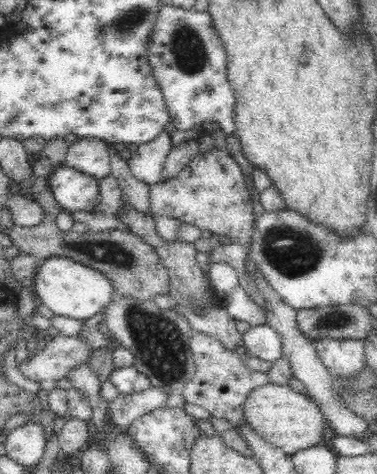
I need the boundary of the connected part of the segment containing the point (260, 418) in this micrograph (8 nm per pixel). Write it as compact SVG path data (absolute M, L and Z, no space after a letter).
M266 383L252 389L243 404L244 418L264 441L290 456L302 449L324 443L328 422L320 407L308 395L294 391L290 385Z

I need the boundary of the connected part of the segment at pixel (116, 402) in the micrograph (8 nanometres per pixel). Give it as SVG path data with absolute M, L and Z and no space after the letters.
M154 386L145 391L122 394L109 402L108 421L112 427L118 427L118 431L126 431L128 425L140 415L152 412L164 406L169 396Z

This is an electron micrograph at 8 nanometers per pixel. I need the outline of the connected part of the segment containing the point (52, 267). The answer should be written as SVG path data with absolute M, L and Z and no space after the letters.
M52 256L41 262L33 286L48 310L52 310L56 316L68 316L76 320L86 320L94 314L101 314L110 304L112 296L116 295L112 281L104 273L62 256Z

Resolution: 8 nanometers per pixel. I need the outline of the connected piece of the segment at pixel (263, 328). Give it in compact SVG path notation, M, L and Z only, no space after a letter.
M267 323L251 326L242 336L243 346L248 353L271 363L282 356L280 335Z

